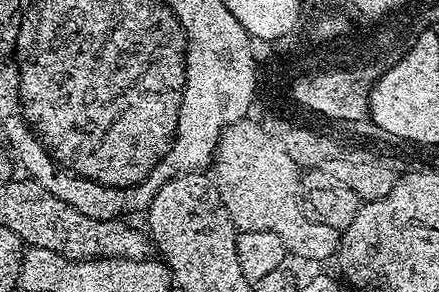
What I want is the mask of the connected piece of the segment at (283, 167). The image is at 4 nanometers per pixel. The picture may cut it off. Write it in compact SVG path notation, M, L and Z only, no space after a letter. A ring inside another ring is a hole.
M245 118L231 126L237 136L223 137L216 152L221 164L213 167L224 178L221 191L225 208L239 233L274 232L283 241L287 255L308 262L333 259L341 245L341 231L311 220L304 209L304 170L292 164L288 154L264 130L259 119Z

